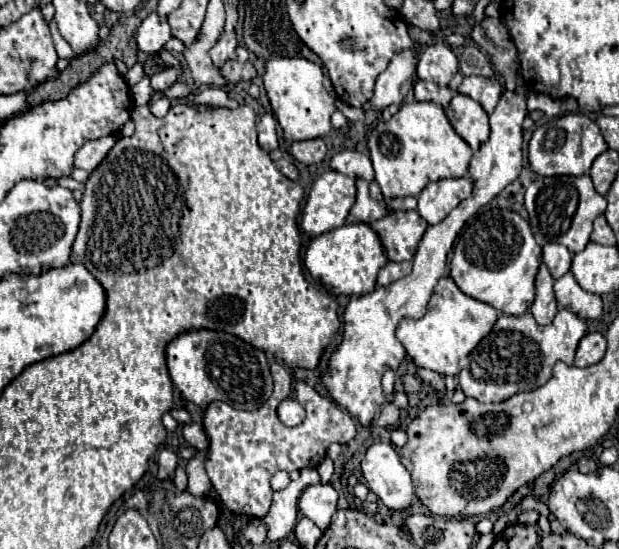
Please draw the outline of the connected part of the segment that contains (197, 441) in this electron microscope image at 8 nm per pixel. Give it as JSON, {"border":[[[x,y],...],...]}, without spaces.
{"border":[[[199,422],[183,424],[183,438],[197,450],[205,450],[207,448],[207,438],[205,438],[203,426]]]}

